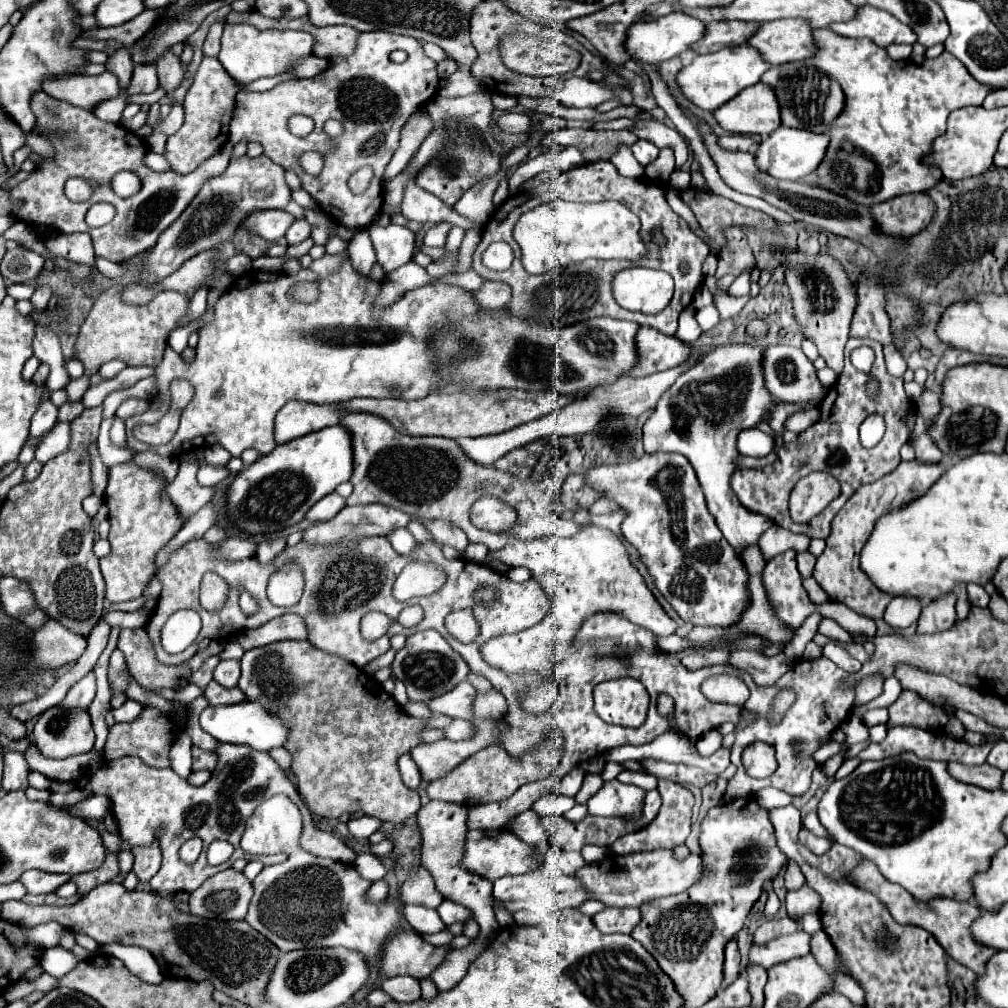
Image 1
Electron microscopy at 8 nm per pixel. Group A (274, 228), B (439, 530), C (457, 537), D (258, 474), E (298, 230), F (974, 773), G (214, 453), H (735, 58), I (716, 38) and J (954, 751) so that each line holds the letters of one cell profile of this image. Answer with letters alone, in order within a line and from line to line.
A
B C
D
E
F
G
H
I
J

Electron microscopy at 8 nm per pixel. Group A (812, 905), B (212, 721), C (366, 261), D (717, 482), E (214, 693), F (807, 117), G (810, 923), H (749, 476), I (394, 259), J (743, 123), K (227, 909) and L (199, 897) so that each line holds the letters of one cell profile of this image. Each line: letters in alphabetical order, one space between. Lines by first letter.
A
B
C
D
E
F
G
H
I
J
K L

